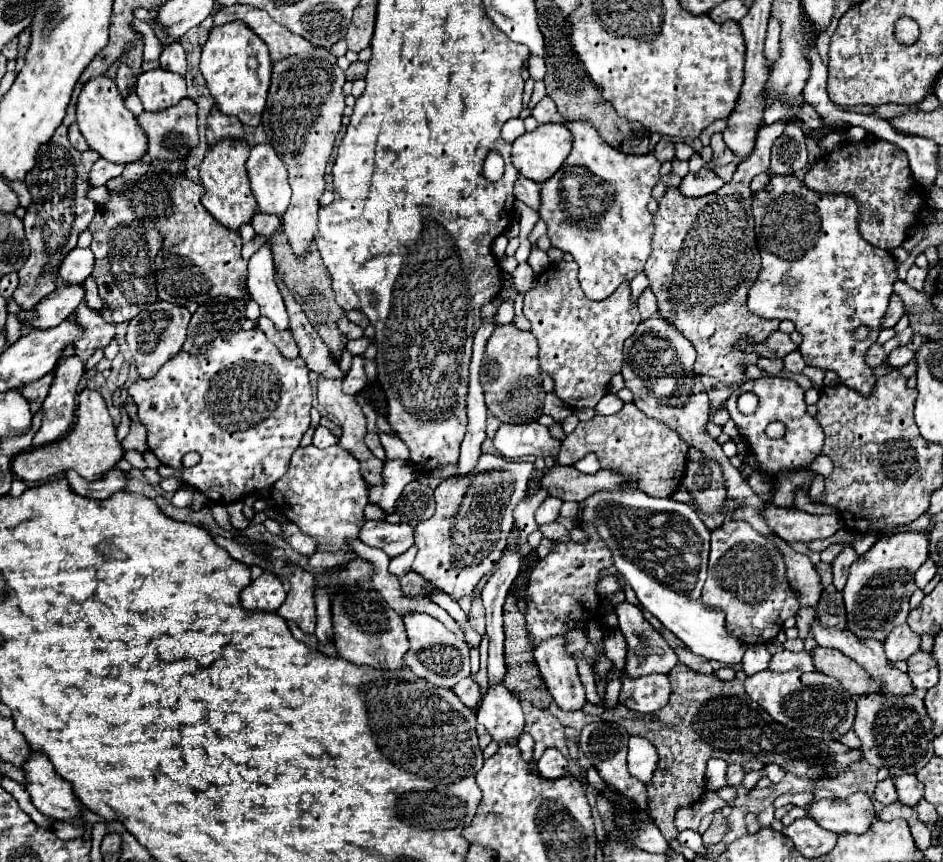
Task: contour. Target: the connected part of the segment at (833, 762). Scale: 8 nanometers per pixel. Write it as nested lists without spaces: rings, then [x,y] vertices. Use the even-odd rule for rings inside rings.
[[[677,663],[675,669],[671,669],[669,679],[675,679],[675,695],[671,695],[669,703],[659,709],[659,713],[643,715],[617,705],[617,709],[607,709],[601,715],[605,721],[623,725],[629,735],[645,737],[655,745],[659,765],[647,783],[649,817],[659,827],[667,843],[679,835],[675,829],[675,813],[681,807],[691,807],[705,793],[703,773],[707,761],[713,757],[727,763],[747,763],[755,759],[765,765],[777,763],[785,771],[811,781],[819,777],[833,777],[839,769],[861,759],[861,751],[849,749],[839,741],[805,737],[773,721],[767,711],[759,709],[759,705],[747,697],[743,687],[747,675],[743,671],[737,671],[731,681],[719,681],[715,675],[695,673],[687,665]]]

